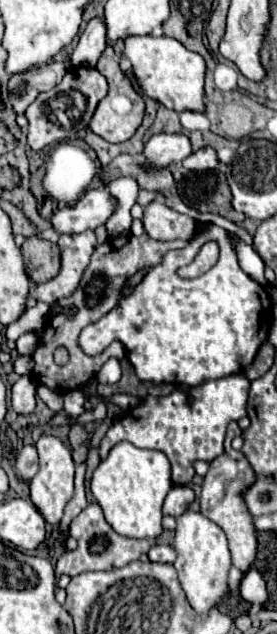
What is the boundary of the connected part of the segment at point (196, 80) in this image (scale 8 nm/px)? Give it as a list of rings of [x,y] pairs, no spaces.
[[[131,35],[123,43],[125,43],[123,55],[131,61],[137,85],[143,89],[145,95],[149,95],[151,99],[157,99],[161,105],[173,111],[185,111],[185,109],[203,111],[205,59],[199,53],[187,51],[177,39],[165,37],[165,35],[163,37]]]

